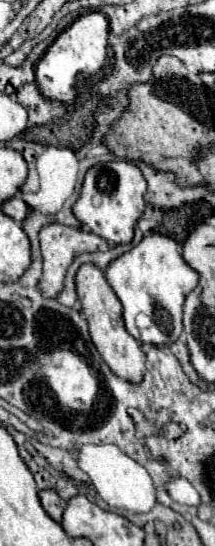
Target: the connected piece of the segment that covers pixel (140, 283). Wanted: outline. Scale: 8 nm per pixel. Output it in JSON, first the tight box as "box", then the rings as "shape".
{"box":[105,232,197,344],"shape":[[[151,232],[129,252],[117,256],[105,268],[105,278],[119,302],[123,304],[123,320],[127,332],[145,344],[175,342],[183,330],[181,314],[185,296],[197,286],[197,272],[183,260],[179,244],[165,234]]]}

